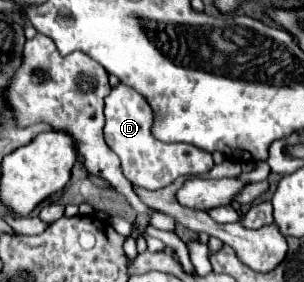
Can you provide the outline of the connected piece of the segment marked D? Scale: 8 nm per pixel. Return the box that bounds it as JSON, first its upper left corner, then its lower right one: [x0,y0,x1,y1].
[104,84,214,190]

